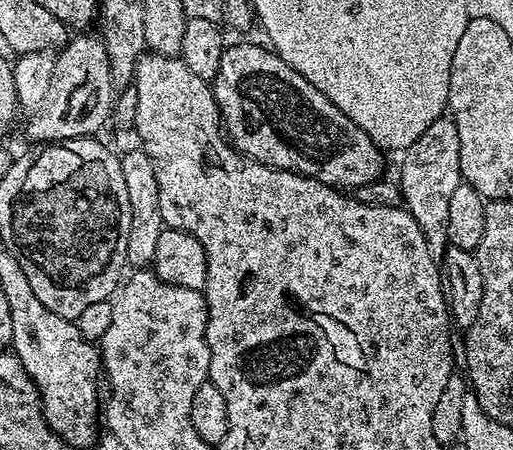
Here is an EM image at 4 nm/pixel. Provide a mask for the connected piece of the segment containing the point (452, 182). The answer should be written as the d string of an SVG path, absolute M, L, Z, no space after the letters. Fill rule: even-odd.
M453 117L438 118L428 128L424 128L424 136L416 140L406 150L401 151L402 167L396 174L396 181L402 187L404 208L420 224L424 232L424 240L428 240L428 252L436 260L445 259L446 249L450 247L448 240L448 208L452 192L463 185L460 172L460 132L456 132Z

